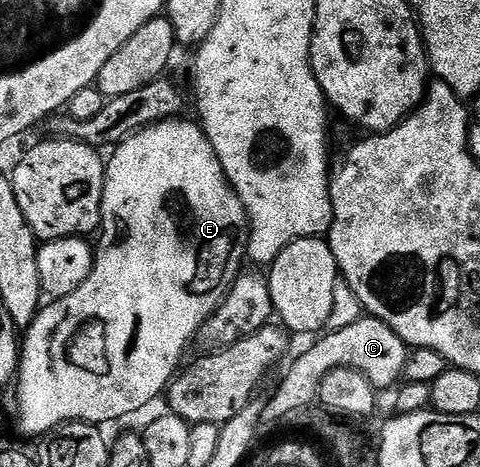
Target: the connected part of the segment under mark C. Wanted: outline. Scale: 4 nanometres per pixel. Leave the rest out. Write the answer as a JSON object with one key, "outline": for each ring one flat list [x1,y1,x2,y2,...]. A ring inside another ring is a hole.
{"outline":[[370,314,360,316,353,326,345,330,327,332,320,335,312,348,307,348,291,364,291,369,283,376,279,389,271,396,271,401,263,404,262,423,279,424,290,416,298,417,316,403,319,394,319,383,338,368,352,368,369,378,377,390,394,389,403,380,403,371,407,365,409,346,385,322]]}

